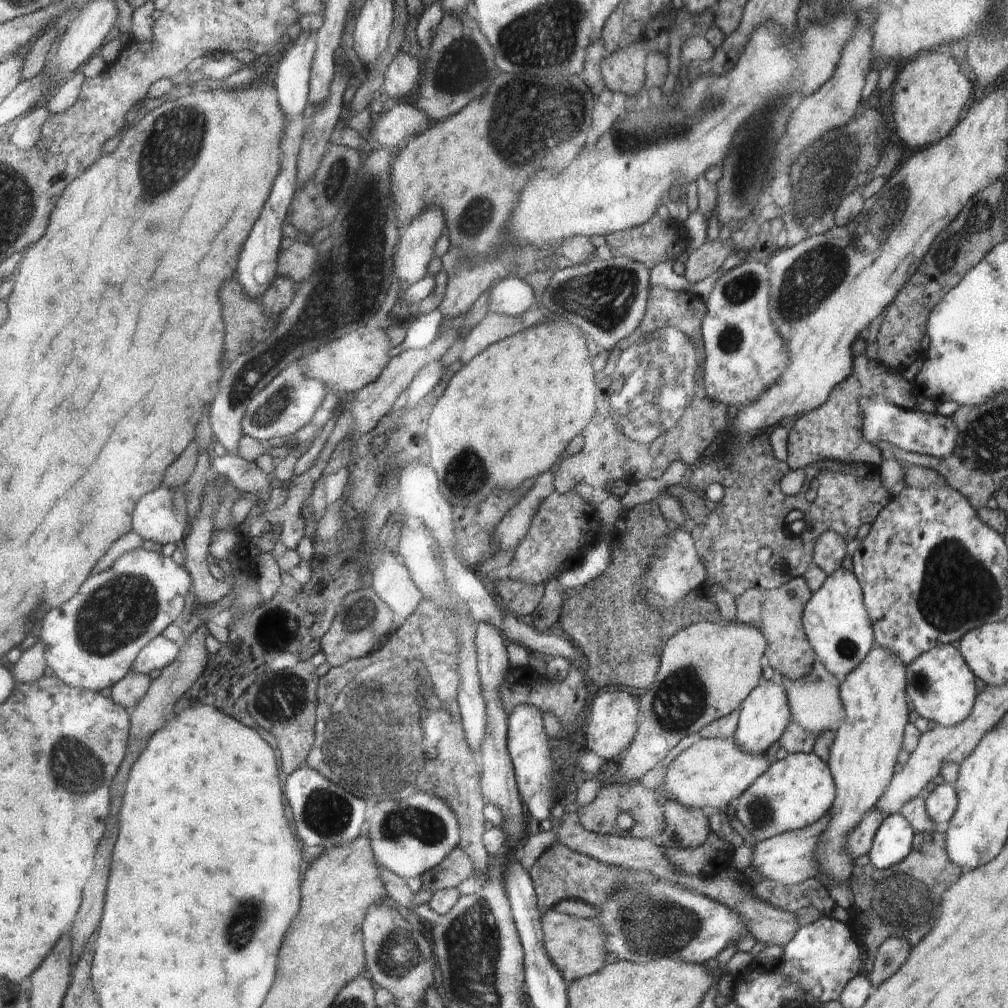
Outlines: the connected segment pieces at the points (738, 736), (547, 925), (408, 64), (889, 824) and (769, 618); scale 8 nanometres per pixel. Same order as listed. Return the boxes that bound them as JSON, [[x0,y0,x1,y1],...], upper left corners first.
[[732,678,791,755],[541,908,609,983],[383,52,418,99],[867,813,915,870],[734,577,814,680]]

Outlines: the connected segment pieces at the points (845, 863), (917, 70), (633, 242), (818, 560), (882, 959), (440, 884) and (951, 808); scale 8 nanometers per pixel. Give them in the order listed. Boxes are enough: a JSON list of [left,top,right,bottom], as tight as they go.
[[817,645,908,884],[890,52,972,148],[606,214,691,268],[814,531,846,574],[868,938,910,986],[423,846,474,892],[924,782,959,829]]

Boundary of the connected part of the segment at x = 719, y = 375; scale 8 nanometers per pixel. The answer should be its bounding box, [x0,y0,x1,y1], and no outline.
[702,262,791,410]

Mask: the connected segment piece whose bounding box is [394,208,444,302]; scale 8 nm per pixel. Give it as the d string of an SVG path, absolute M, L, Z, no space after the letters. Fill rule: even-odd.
M434 208L434 210L428 210L428 212L424 212L424 216L418 216L415 218L406 228L404 228L404 232L401 233L399 246L396 247L396 276L398 280L400 280L400 293L398 301L400 302L400 296L402 296L402 292L406 289L413 289L413 284L422 280L428 273L428 262L432 260L432 254L434 254L434 246L436 241L442 234L442 230L444 230L444 218L442 218L442 212L438 210L438 208Z

